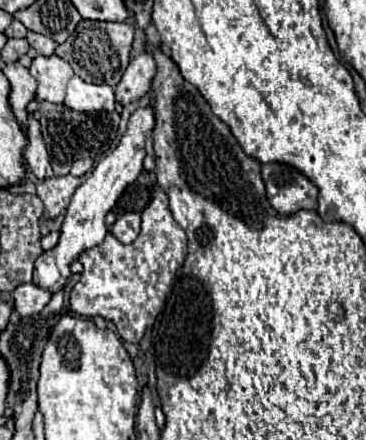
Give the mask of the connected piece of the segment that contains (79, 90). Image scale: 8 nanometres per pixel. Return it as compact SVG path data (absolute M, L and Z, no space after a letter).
M78 76L68 82L68 92L64 104L78 112L112 112L114 110L114 90L108 84L88 84Z

